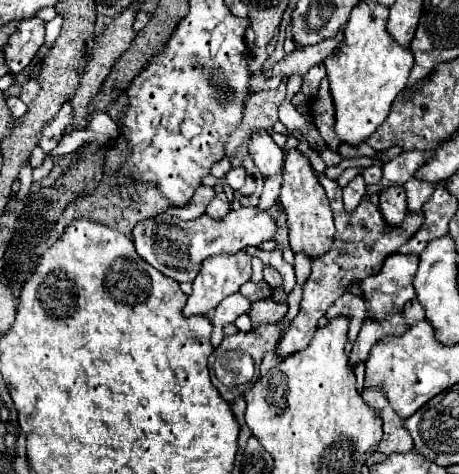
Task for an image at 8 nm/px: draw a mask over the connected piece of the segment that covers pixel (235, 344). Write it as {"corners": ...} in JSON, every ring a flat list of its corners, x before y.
{"corners":[[262,326,254,332,238,332,234,336,224,338,220,348,214,354,222,354,226,350,242,350,248,352,254,358,254,366,258,368,264,354,276,348,276,342,280,340,280,332,276,326]]}

